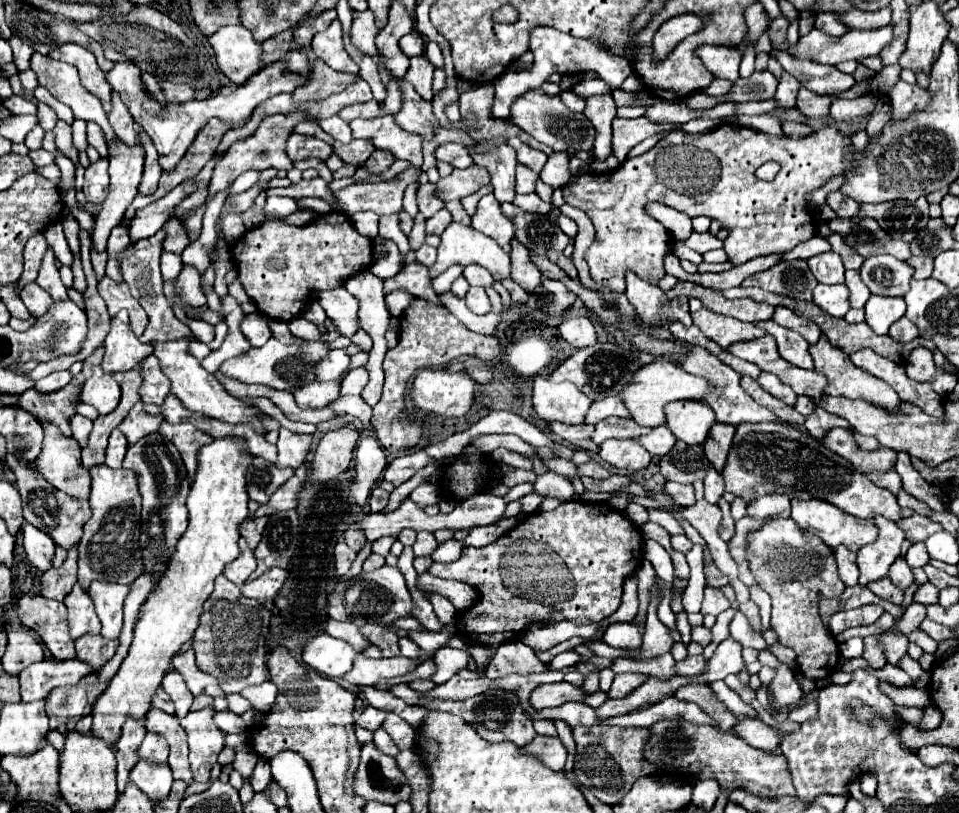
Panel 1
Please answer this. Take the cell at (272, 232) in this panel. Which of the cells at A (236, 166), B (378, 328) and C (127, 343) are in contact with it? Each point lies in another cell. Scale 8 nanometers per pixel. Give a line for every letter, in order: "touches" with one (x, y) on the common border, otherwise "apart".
A: apart
B: touches (354, 274)
C: apart

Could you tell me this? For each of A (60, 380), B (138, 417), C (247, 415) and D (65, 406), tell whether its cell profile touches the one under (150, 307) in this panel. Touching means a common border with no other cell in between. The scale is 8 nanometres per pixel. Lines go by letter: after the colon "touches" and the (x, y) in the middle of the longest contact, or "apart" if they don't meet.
A: apart
B: apart
C: touches (183, 335)
D: apart

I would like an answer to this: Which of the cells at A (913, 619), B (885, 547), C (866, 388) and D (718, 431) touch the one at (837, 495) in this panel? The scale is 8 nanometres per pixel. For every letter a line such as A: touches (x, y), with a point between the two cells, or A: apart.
A: apart
B: touches (885, 516)
C: apart
D: touches (729, 449)

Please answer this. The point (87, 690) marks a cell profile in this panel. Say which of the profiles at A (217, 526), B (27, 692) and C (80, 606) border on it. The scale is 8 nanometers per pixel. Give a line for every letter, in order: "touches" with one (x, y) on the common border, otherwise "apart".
A: touches (97, 698)
B: touches (68, 684)
C: apart

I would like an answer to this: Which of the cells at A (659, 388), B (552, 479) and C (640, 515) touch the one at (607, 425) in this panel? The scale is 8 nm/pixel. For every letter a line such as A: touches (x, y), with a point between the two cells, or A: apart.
A: touches (639, 423)
B: apart
C: apart

